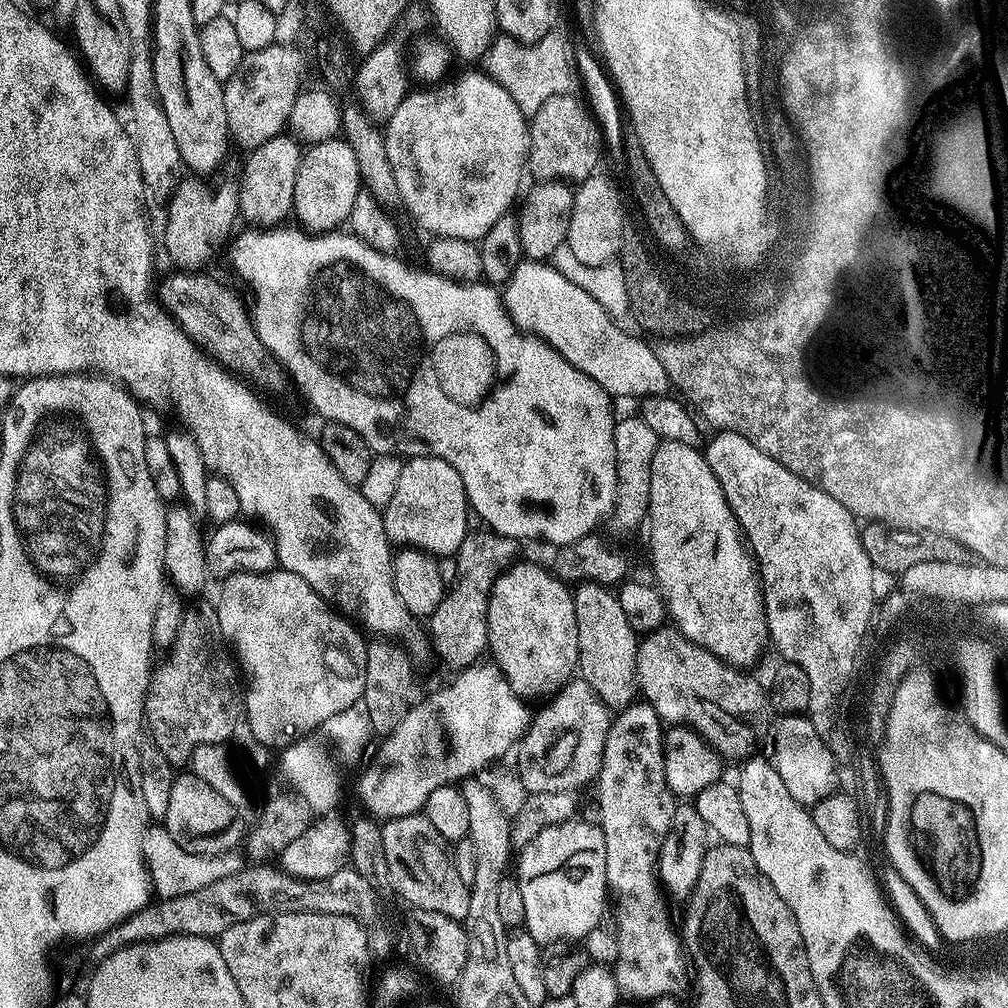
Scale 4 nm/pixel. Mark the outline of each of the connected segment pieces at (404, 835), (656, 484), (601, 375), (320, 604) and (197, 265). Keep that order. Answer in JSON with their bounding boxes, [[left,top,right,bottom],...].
[[380,814,470,921],[647,440,770,669],[501,259,671,397],[214,570,368,750],[164,179,240,270]]

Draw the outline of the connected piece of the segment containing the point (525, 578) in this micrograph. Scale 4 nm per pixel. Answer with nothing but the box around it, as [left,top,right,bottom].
[488,562,580,698]

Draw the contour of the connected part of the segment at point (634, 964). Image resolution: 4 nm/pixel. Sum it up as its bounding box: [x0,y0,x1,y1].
[595,702,690,1002]

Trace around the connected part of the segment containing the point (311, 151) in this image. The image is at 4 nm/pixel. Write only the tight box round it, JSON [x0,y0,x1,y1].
[291,140,361,234]

